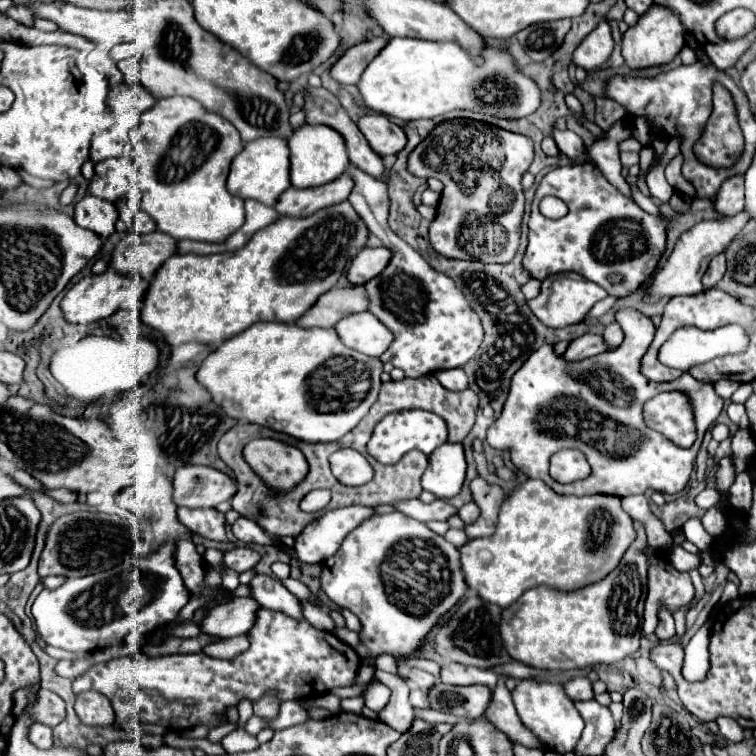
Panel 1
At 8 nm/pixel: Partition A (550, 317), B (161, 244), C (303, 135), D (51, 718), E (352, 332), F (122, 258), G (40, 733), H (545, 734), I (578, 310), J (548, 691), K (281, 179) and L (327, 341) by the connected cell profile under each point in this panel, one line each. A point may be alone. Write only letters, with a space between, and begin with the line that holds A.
A I
B F
C
D
E
G
H J
K
L

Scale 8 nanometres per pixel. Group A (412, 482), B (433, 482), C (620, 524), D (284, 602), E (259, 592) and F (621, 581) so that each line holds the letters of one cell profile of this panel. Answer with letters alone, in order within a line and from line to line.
A
B
C
D E
F

